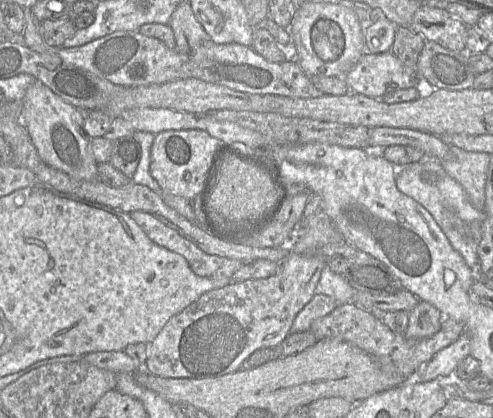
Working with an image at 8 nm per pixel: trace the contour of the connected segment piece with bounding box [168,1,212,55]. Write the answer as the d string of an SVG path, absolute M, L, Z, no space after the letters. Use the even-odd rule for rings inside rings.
M183 1L172 14L168 25L172 28L176 50L191 55L202 44L211 44L212 40L203 26L195 18L189 1Z

